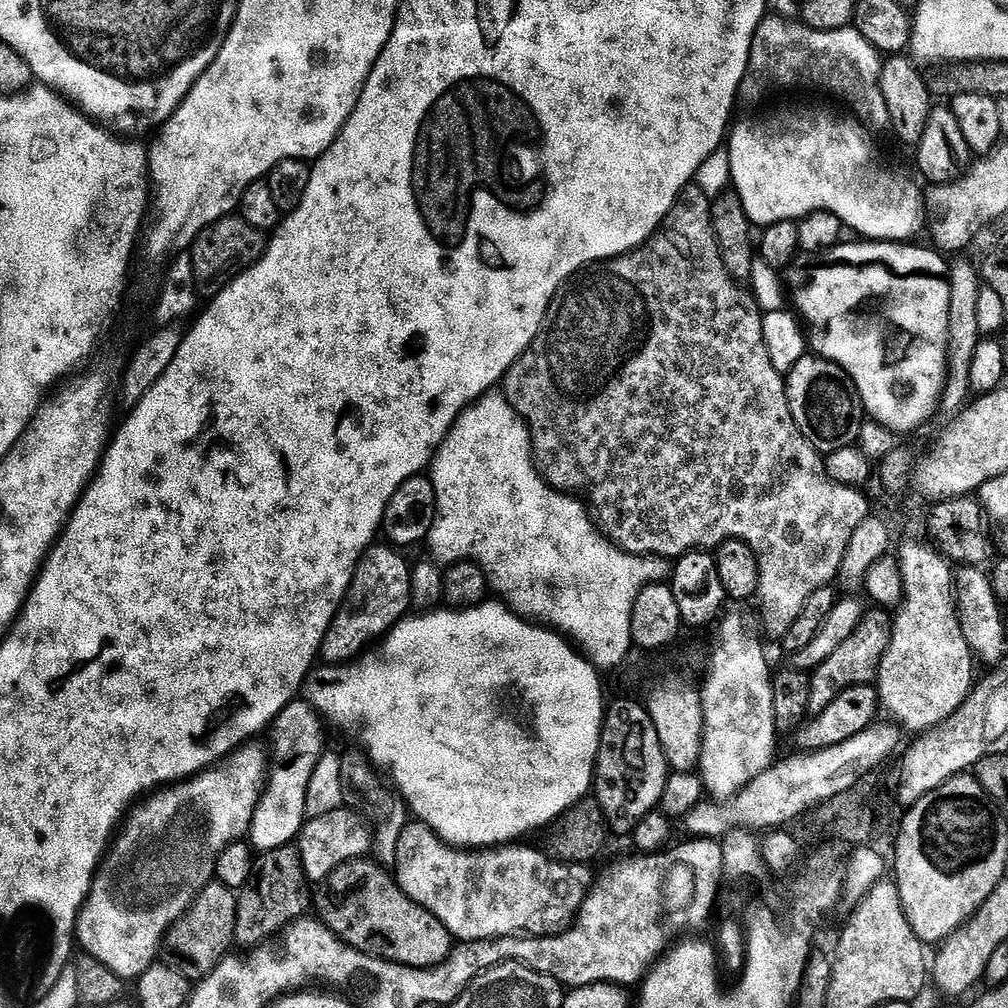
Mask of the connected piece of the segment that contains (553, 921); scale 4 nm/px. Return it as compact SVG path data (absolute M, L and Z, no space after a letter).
M408 822L394 842L394 879L457 941L481 942L521 934L557 936L576 919L590 891L589 869L583 864L562 864L547 851L516 847L520 846L461 850L445 844L427 824Z

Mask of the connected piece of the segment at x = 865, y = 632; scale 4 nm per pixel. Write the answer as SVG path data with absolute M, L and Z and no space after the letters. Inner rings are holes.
M865 611L864 617L850 634L850 638L846 638L846 642L842 642L842 646L838 646L838 650L834 650L834 654L830 654L830 658L826 658L826 662L820 664L811 673L809 713L824 712L826 706L830 706L830 702L837 700L841 692L855 689L855 684L868 684L871 680L873 683L879 677L880 663L890 646L892 622L893 617L887 611Z

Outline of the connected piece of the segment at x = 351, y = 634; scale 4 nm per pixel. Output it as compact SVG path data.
M387 543L379 544L365 548L359 562L356 563L348 592L340 601L340 608L336 611L332 625L326 630L324 640L320 644L319 659L321 661L351 662L357 659L365 651L364 643L371 636L380 638L391 632L401 617L413 607L412 568L409 562L407 564L396 553L399 551L395 547Z

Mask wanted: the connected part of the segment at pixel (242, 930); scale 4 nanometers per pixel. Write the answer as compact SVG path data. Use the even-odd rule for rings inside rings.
M287 844L278 850L263 853L255 861L254 875L245 888L239 889L236 897L236 944L251 950L257 944L271 939L305 915L313 907L314 892L304 872L299 847Z

